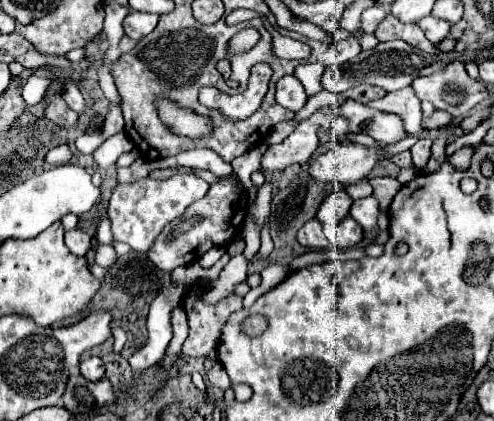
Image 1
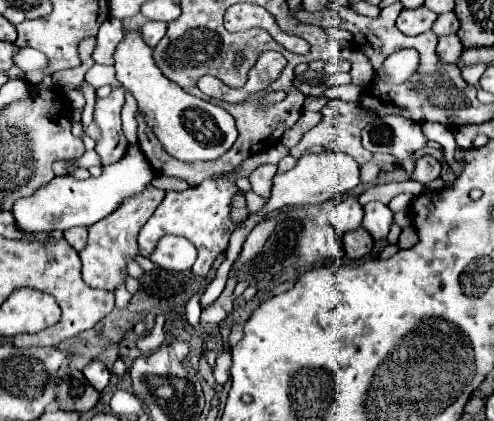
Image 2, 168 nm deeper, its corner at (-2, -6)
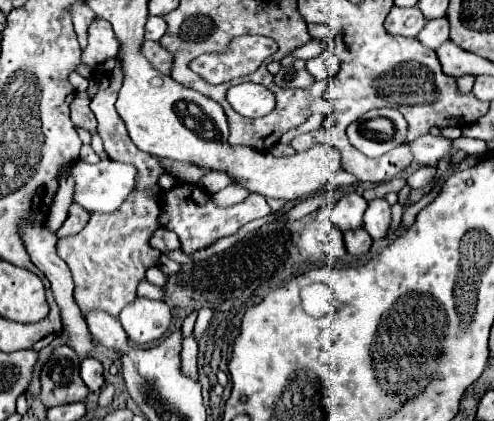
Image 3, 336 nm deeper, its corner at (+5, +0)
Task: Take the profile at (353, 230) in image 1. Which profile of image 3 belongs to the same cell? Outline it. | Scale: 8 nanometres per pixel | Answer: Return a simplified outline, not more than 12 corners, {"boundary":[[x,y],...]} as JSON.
{"boundary":[[365,229],[345,233],[345,247],[351,255],[363,255],[373,239]]}

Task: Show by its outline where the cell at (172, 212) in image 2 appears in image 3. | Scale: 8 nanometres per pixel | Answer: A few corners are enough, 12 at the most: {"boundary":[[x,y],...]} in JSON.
{"boundary":[[199,185],[161,197],[161,227],[185,253],[205,249],[271,213],[265,197],[213,205]]}

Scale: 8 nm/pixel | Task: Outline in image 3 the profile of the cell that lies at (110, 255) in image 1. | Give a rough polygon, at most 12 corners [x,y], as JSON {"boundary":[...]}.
{"boundary":[[141,281],[137,293],[147,299],[161,299],[161,287]]}

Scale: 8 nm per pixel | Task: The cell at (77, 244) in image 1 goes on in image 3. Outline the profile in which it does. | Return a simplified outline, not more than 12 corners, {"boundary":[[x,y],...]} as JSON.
{"boundary":[[81,205],[69,207],[69,217],[57,237],[79,233],[89,221]]}

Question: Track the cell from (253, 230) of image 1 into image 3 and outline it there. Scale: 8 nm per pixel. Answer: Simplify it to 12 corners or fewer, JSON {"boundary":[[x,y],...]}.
{"boundary":[[212,308],[198,312],[194,327],[196,342],[207,329],[212,316]]}

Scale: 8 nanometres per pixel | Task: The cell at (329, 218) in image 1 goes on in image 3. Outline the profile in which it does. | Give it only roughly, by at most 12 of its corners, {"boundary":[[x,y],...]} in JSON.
{"boundary":[[351,191],[331,205],[341,231],[363,227],[367,201]]}

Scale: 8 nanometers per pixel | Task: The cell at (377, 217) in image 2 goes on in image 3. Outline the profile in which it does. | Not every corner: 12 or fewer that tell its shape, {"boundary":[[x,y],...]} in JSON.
{"boundary":[[385,199],[369,201],[363,229],[383,239],[391,225],[391,207]]}

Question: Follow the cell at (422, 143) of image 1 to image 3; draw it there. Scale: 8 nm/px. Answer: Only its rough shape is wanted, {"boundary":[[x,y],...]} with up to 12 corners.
{"boundary":[[421,167],[407,177],[411,189],[429,185],[435,177],[433,167]]}

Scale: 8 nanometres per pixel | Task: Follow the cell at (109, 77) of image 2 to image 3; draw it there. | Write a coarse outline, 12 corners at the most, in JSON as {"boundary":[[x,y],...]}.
{"boundary":[[86,3],[72,7],[72,21],[82,50],[94,12]]}

